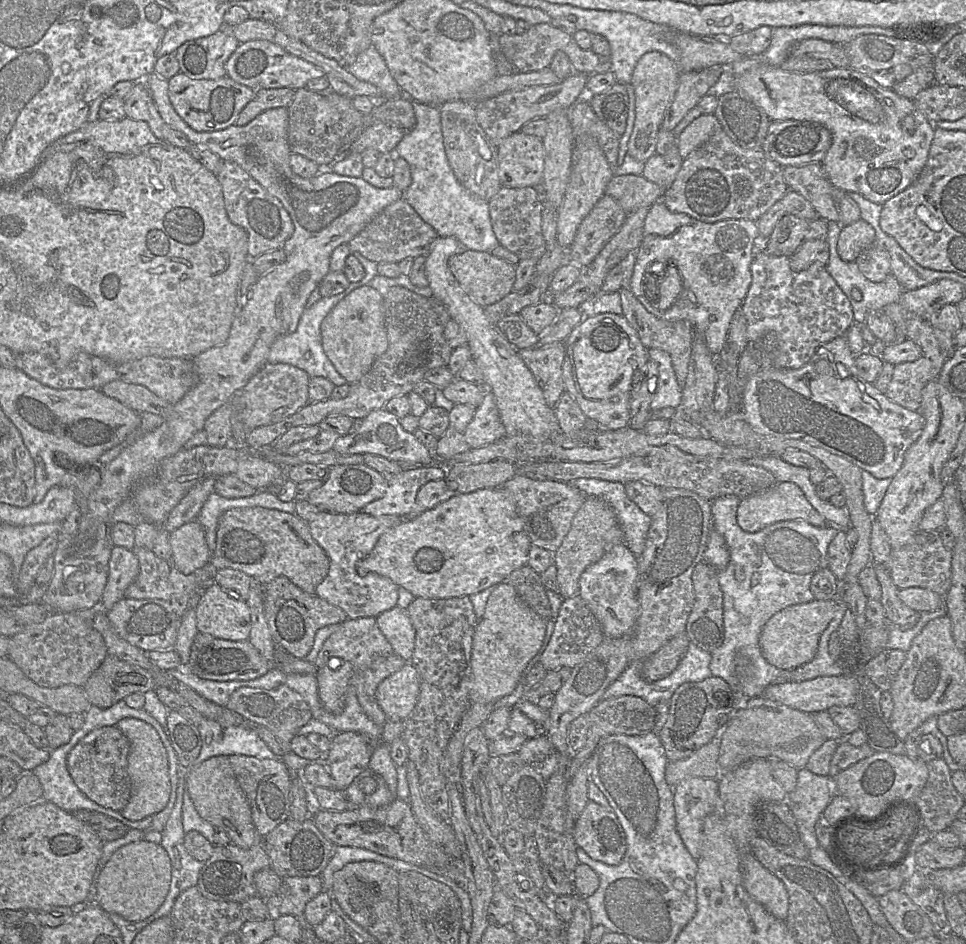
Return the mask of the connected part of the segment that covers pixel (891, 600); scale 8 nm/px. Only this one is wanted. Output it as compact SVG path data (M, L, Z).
M874 564L874 571L881 588L880 602L885 611L886 621L901 629L913 628L920 618L920 612L909 608L900 600L899 589L894 584L887 566Z

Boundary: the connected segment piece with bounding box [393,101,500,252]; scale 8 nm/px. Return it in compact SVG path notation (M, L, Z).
M413 101L413 108L416 125L405 133L393 152L396 157L404 158L411 170L412 183L403 192L403 198L427 224L434 228L438 236L454 237L463 243L468 250L491 252L500 244L491 225L488 202L472 195L456 179L444 149L439 108L416 101Z

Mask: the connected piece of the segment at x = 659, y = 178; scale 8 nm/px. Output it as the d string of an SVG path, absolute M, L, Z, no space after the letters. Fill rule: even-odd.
M677 144L674 154L654 154L644 162L642 176L665 189L668 189L676 178L684 159L679 155Z

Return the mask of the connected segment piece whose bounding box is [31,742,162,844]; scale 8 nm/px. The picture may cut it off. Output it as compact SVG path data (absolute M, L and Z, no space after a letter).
M69 742L63 746L50 750L49 760L36 768L31 772L34 774L40 781L43 788L43 800L45 802L51 802L58 806L59 808L68 811L75 812L80 809L95 811L111 818L114 818L121 823L128 826L130 829L137 829L144 832L143 840L152 842L155 844L160 844L162 840L162 832L154 831L150 829L152 824L153 816L148 816L139 821L131 821L124 818L119 811L115 811L109 808L105 808L90 800L74 783L69 771L67 769L67 756L71 749L74 746L70 746Z

